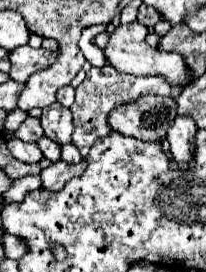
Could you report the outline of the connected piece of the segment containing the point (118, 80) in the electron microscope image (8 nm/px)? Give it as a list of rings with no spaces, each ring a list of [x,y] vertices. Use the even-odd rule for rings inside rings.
[[[91,68],[87,72],[87,78],[75,88],[75,102],[71,106],[71,112],[73,112],[73,124],[75,124],[75,130],[73,130],[73,144],[79,148],[81,156],[87,158],[89,154],[89,148],[93,146],[95,140],[107,136],[111,130],[109,130],[109,124],[107,124],[107,116],[109,116],[109,110],[125,104],[125,102],[131,102],[143,94],[161,94],[161,96],[171,96],[171,98],[177,98],[179,96],[179,88],[171,88],[169,84],[165,84],[163,78],[157,78],[157,76],[131,76],[131,74],[121,74],[117,72],[115,68]]]

